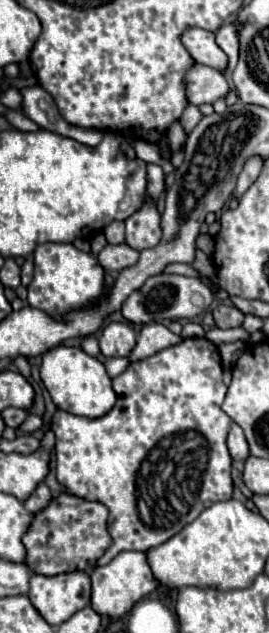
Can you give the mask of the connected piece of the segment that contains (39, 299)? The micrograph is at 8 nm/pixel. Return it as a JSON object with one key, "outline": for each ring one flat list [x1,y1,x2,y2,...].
{"outline":[[45,242,39,244,33,252,35,258,35,276,29,284,27,302,33,308,45,310,47,314,59,318,61,314,81,308,85,304,95,302,103,294,103,268,99,266,97,258,87,252,77,250,73,244,53,244]]}

